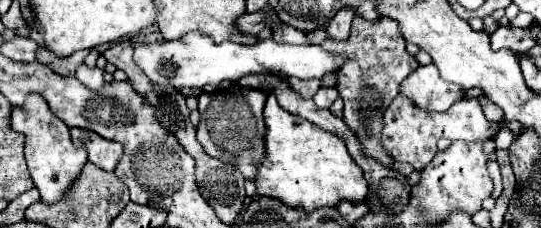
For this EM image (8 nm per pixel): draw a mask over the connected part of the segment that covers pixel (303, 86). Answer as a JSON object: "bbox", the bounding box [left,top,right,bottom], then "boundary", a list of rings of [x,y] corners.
{"bbox":[287,79,319,99],"boundary":[[[287,79],[287,85],[301,95],[303,99],[311,99],[317,91],[319,91],[319,79],[309,79],[309,81],[301,81],[301,79]]]}

